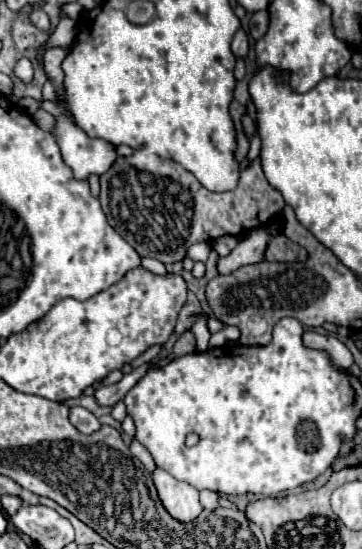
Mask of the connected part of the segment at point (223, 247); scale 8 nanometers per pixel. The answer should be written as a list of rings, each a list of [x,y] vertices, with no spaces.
[[[226,235],[215,239],[212,242],[212,247],[219,256],[226,256],[236,247],[239,241],[239,237]]]

